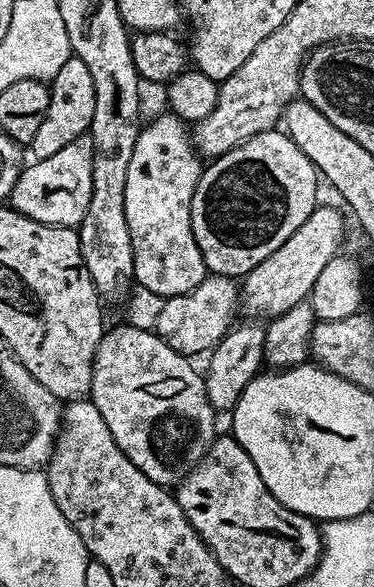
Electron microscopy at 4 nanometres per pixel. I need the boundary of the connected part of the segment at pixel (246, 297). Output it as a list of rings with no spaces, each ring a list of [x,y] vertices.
[[[316,206],[315,212],[310,215],[301,225],[301,229],[297,229],[297,233],[293,233],[293,237],[289,237],[289,241],[285,241],[285,245],[281,245],[281,249],[277,249],[277,253],[273,253],[265,261],[261,261],[261,265],[257,265],[250,271],[248,275],[242,276],[241,279],[241,307],[247,310],[251,317],[263,317],[259,315],[267,315],[266,317],[274,317],[285,313],[289,309],[293,309],[293,305],[304,302],[310,296],[313,289],[313,281],[317,281],[317,276],[321,274],[321,269],[325,269],[325,265],[329,265],[329,261],[333,261],[335,255],[340,254],[343,243],[343,215],[335,207]]]

